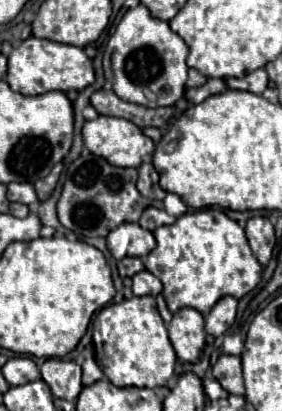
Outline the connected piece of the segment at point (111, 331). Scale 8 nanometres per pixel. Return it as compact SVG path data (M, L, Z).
M150 295L133 296L99 311L92 322L95 357L116 387L160 387L168 385L174 375L176 353L170 345L156 301Z

